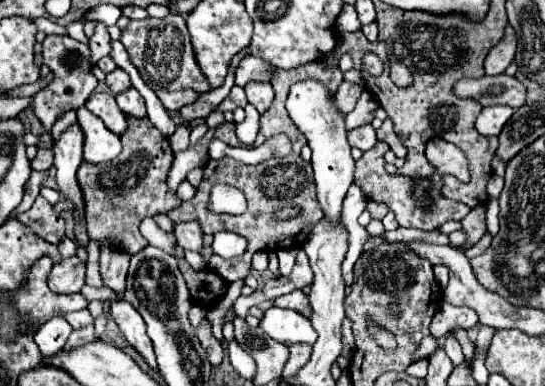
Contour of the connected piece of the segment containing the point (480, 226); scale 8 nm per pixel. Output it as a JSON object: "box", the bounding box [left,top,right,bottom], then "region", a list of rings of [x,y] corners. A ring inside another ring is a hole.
{"box":[461,204,487,250],"region":[[[481,204],[481,206],[473,208],[473,210],[465,216],[465,220],[461,222],[461,224],[463,224],[463,230],[465,230],[465,232],[467,232],[467,236],[469,236],[469,240],[465,242],[463,250],[467,250],[467,248],[469,248],[469,246],[473,246],[475,242],[479,242],[479,238],[487,232],[485,214],[487,214],[487,206],[485,206],[485,204]]]}

